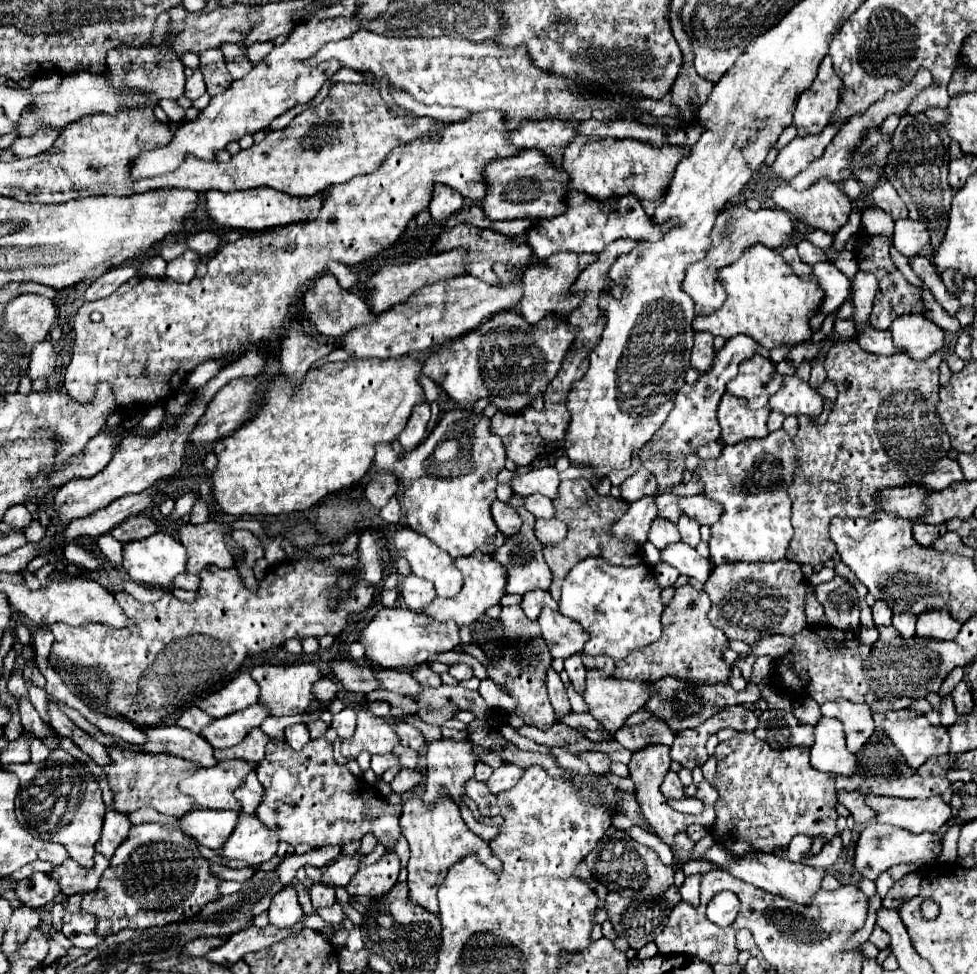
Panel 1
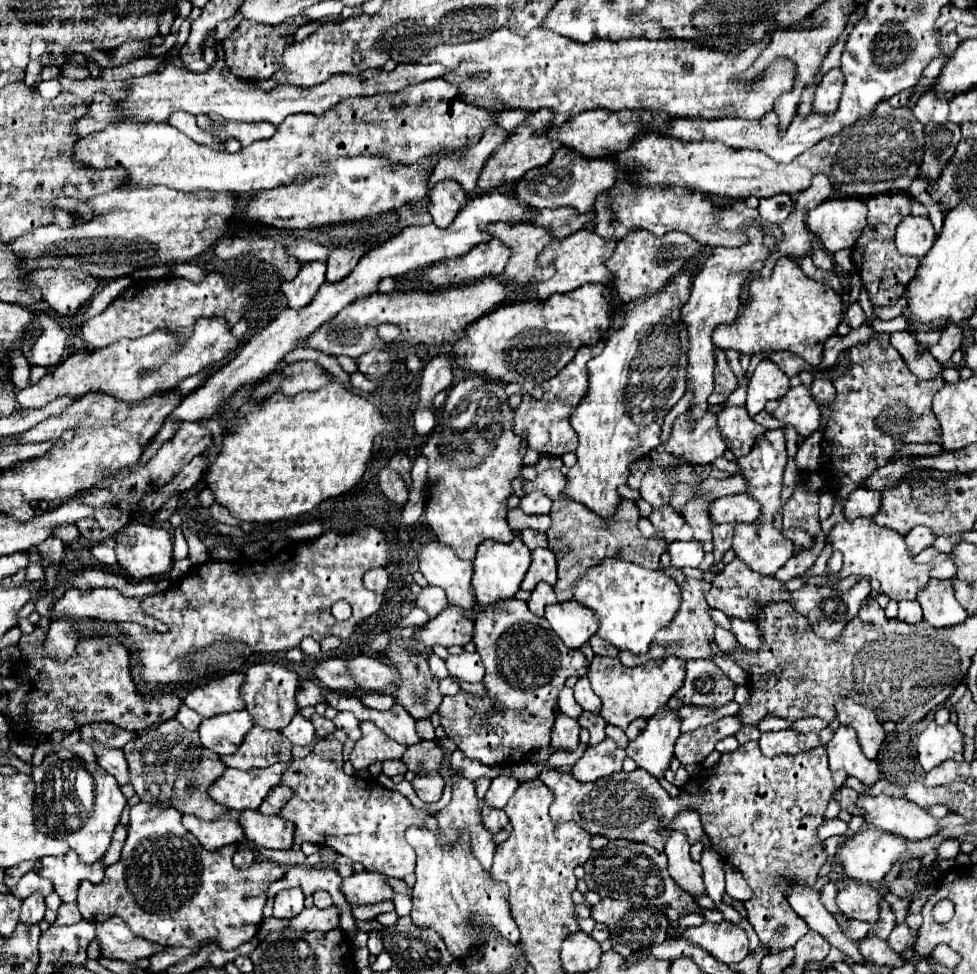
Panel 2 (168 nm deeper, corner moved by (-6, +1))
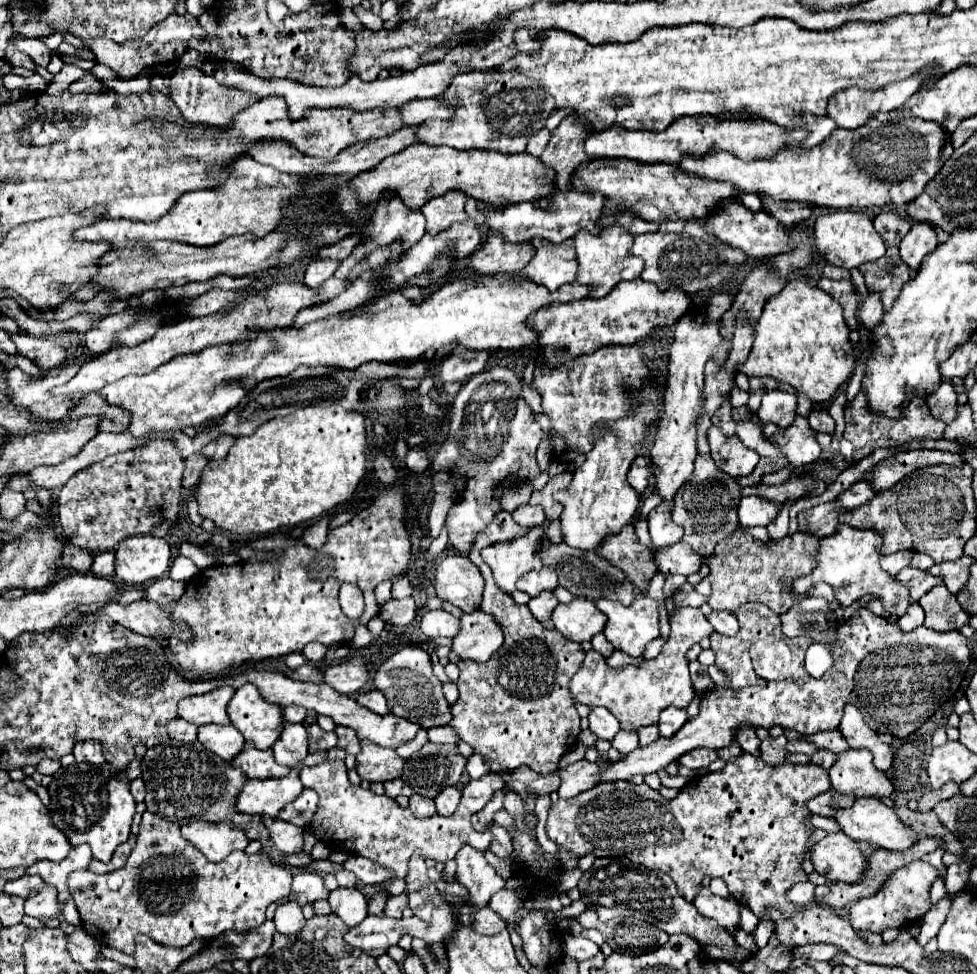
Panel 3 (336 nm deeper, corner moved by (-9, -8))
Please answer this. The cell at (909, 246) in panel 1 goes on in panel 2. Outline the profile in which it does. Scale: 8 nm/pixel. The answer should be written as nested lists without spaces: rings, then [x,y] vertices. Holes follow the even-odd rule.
[[[906,216],[896,228],[896,248],[900,254],[922,258],[934,244],[934,228],[928,218]]]

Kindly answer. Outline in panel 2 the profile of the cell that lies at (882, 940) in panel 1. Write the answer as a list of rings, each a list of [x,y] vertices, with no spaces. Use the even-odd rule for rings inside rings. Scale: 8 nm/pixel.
[[[898,924],[898,926],[890,932],[890,936],[888,936],[886,942],[888,942],[888,946],[890,946],[892,950],[896,950],[896,954],[902,954],[908,946],[914,944],[914,936],[910,934],[908,924]]]

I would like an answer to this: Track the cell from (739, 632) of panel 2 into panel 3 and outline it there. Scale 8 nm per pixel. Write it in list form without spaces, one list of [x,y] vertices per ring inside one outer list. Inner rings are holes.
[[[713,611],[713,613],[707,617],[707,621],[713,625],[713,629],[715,629],[717,633],[727,635],[727,637],[737,635],[737,631],[739,631],[739,625],[737,625],[735,615],[729,613],[729,611]]]

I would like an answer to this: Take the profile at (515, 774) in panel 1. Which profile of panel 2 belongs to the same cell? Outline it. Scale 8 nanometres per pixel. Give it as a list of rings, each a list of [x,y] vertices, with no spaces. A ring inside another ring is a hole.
[[[496,776],[490,784],[490,790],[486,792],[486,802],[492,808],[504,808],[508,798],[516,792],[518,784],[520,782],[514,776]]]

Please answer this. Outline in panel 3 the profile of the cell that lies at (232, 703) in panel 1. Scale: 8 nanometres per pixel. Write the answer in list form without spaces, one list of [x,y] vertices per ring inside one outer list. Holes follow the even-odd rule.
[[[219,687],[211,693],[197,695],[197,697],[187,697],[179,703],[177,717],[185,719],[193,725],[229,725],[229,715],[227,715],[227,703],[233,697],[235,689],[231,687]]]

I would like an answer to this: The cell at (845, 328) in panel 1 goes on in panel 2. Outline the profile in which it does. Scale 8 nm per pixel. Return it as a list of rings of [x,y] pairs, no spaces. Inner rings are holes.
[[[854,302],[854,304],[848,306],[848,310],[846,310],[846,320],[848,320],[850,328],[858,328],[858,326],[862,326],[862,324],[866,322],[866,314],[864,314],[864,310],[860,308],[858,302]]]

